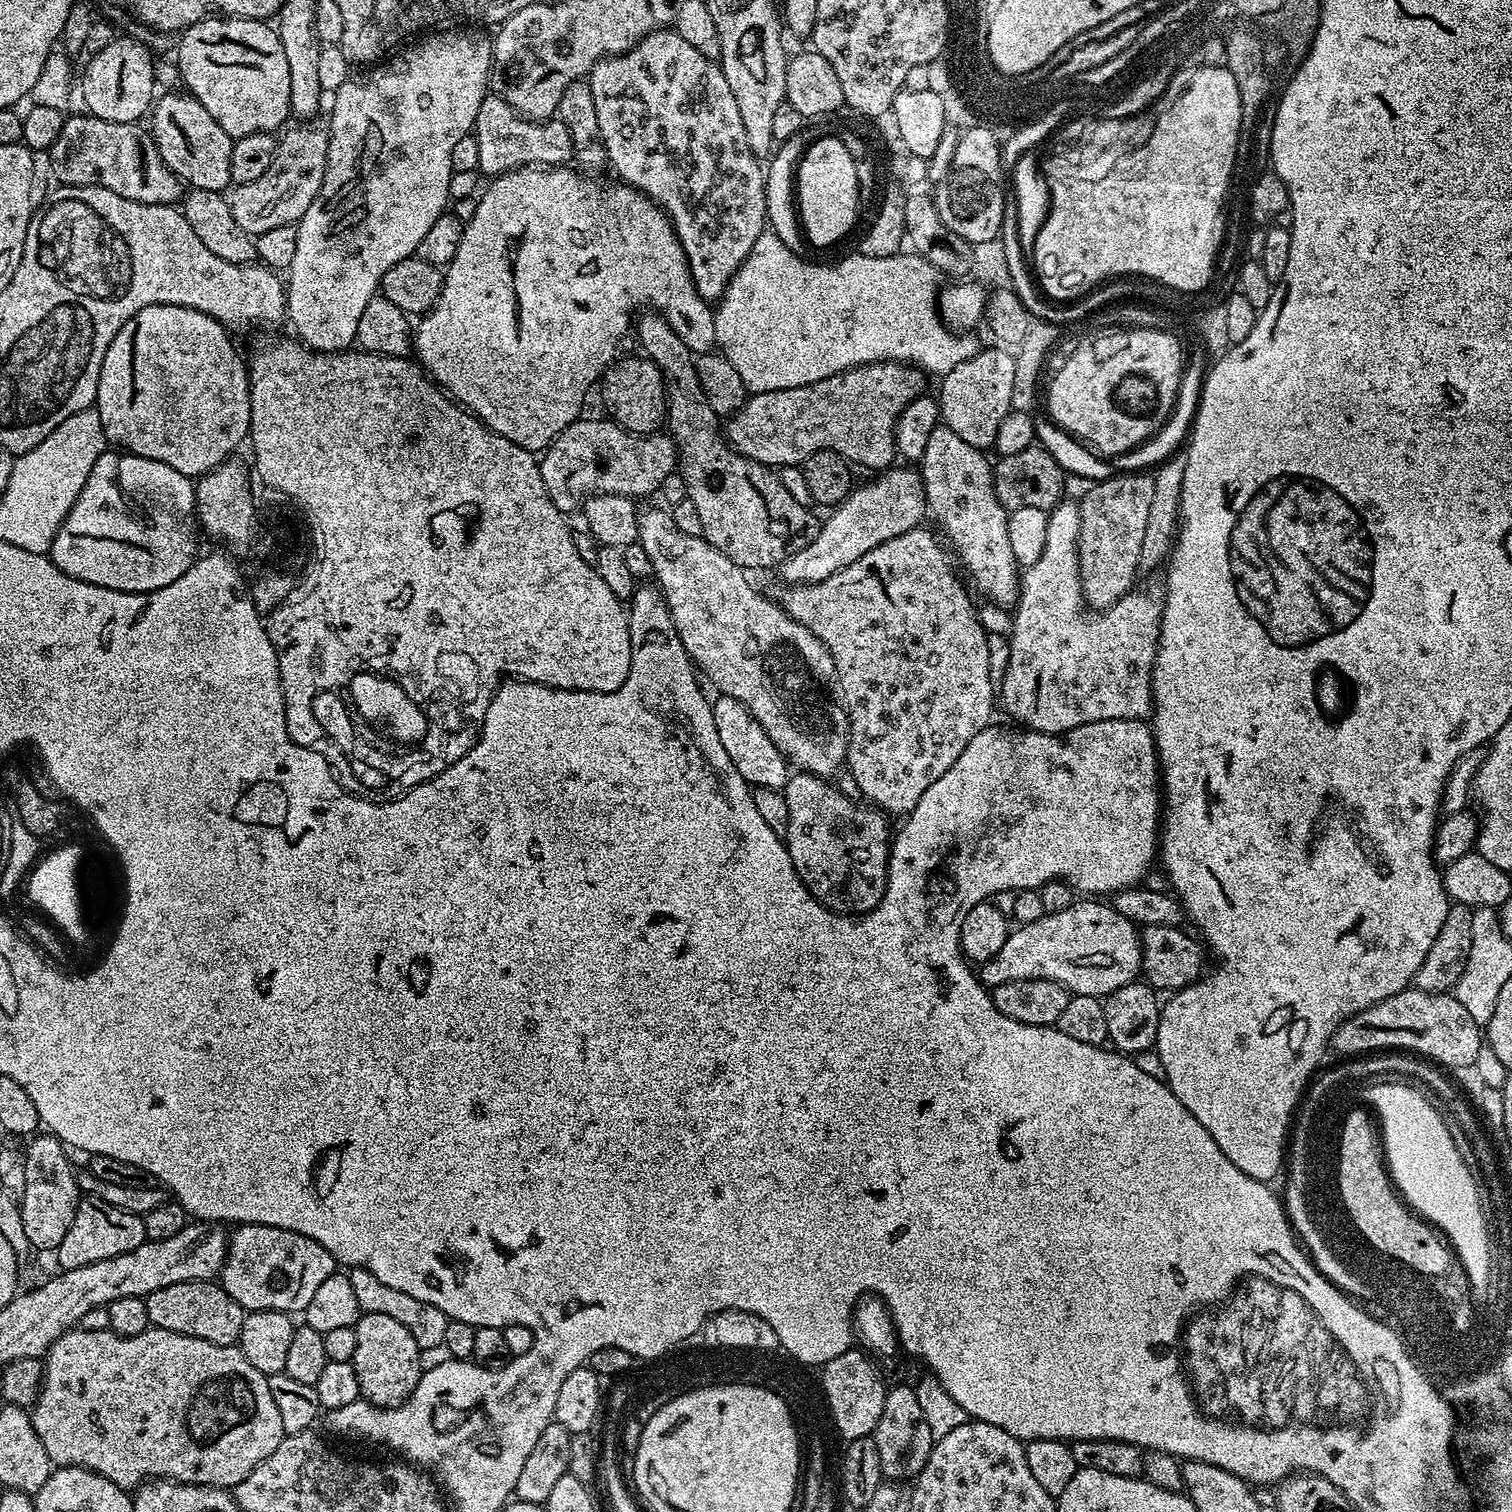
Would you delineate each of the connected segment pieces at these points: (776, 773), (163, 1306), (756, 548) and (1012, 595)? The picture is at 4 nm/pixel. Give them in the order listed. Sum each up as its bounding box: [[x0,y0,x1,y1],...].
[[712,694,790,789],[144,1280,246,1345],[634,311,821,570],[918,426,1021,606]]

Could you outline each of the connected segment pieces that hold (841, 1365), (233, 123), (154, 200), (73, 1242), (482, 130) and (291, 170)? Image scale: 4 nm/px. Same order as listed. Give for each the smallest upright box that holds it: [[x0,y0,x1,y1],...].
[[822,1346,886,1441],[176,18,291,138],[46,114,185,205],[54,1195,144,1270],[474,94,574,178],[228,123,328,238]]

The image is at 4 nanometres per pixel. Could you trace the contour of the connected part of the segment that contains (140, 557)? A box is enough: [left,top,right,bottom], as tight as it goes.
[50,450,198,592]

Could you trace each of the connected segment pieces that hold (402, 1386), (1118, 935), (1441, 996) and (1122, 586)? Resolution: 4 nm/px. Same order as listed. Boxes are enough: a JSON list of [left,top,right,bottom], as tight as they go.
[[352,1312,422,1408],[978,898,1141,998],[1331,986,1482,1068],[1078,472,1154,611]]

